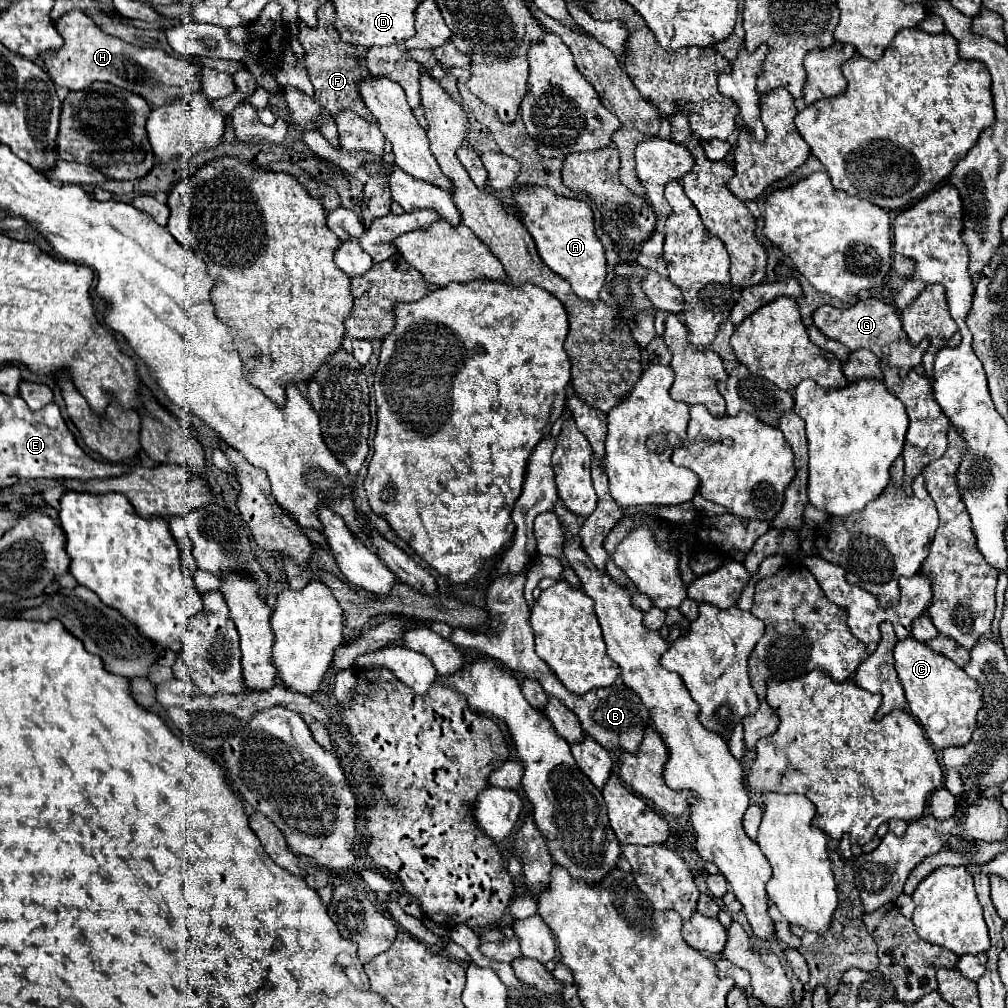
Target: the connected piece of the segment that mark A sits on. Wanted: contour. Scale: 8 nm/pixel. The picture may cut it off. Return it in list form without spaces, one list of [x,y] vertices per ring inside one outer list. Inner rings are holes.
[[[527,187],[515,195],[515,201],[521,209],[523,225],[535,239],[543,263],[553,273],[567,279],[579,299],[597,301],[607,277],[607,259],[605,249],[595,235],[595,223],[589,205],[577,199],[561,197],[547,187]]]

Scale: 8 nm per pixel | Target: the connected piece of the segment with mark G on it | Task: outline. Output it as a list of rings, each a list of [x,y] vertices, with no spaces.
[[[865,299],[865,301],[857,301],[853,307],[849,309],[837,309],[833,305],[821,305],[815,313],[813,313],[813,325],[829,339],[835,339],[843,345],[847,345],[851,351],[855,349],[869,349],[873,351],[877,357],[883,355],[883,347],[889,347],[889,365],[891,367],[899,367],[899,369],[915,369],[917,365],[921,365],[921,357],[927,351],[927,345],[911,345],[907,333],[901,327],[901,319],[895,311],[895,307],[891,303],[885,303],[881,299]]]

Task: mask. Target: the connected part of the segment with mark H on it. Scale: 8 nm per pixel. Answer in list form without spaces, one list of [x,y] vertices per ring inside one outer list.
[[[69,11],[53,25],[65,43],[61,49],[49,49],[47,53],[41,53],[39,63],[49,73],[53,83],[61,87],[79,91],[91,85],[91,81],[111,81],[121,89],[131,89],[133,93],[139,93],[151,107],[159,107],[171,97],[179,97],[183,93],[201,91],[197,65],[167,55],[161,49],[135,47],[119,37],[107,35],[85,11]]]

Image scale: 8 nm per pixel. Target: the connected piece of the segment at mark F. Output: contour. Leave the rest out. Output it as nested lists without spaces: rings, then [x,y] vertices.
[[[325,3],[317,11],[317,27],[307,27],[305,23],[299,23],[299,43],[305,49],[303,63],[309,73],[311,83],[315,87],[315,99],[329,113],[337,113],[339,109],[349,107],[355,113],[359,113],[361,117],[365,117],[367,121],[373,121],[371,111],[367,109],[367,105],[363,103],[363,99],[359,95],[359,81],[365,81],[369,77],[369,71],[365,67],[367,49],[353,47],[353,45],[339,41],[335,29],[333,29],[333,21],[335,21],[335,9],[331,3]]]

